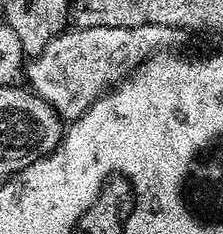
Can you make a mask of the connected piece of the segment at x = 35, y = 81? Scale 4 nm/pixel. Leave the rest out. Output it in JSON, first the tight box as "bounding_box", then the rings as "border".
{"bounding_box":[26,26,186,122],"border":[[[90,26],[73,27],[51,40],[42,54],[31,57],[26,64],[26,84],[41,96],[53,112],[71,122],[86,114],[86,110],[109,88],[125,80],[144,61],[158,52],[175,49],[186,39],[182,28],[170,26]]]}

